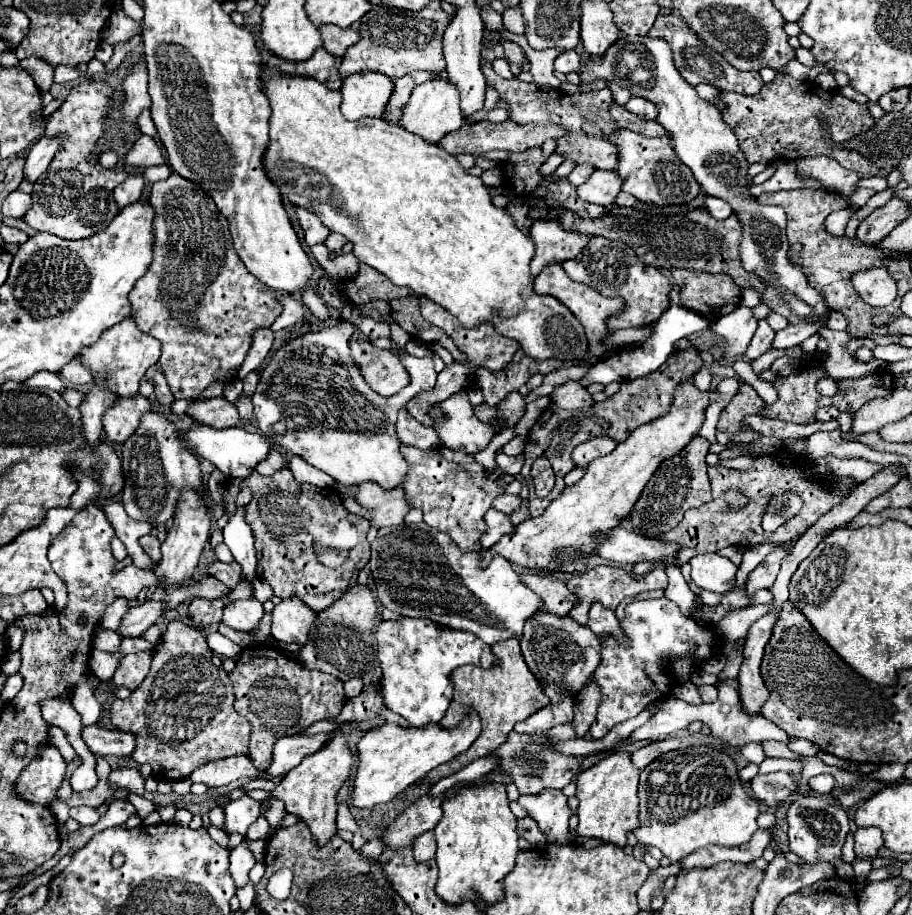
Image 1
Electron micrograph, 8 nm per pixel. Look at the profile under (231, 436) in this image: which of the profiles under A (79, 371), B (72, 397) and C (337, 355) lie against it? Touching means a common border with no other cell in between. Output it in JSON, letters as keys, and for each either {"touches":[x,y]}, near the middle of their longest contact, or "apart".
{"A":"apart","B":"apart","C":{"touches":[264,436]}}

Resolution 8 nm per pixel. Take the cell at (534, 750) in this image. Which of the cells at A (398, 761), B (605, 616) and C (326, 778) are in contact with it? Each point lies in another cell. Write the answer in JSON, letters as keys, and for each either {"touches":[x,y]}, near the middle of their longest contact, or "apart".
{"A":"apart","B":"apart","C":"apart"}

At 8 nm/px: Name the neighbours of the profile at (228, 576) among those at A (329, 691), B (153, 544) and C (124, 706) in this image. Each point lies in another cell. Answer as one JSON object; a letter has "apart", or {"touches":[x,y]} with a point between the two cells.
{"A":"apart","B":"apart","C":{"touches":[237,583]}}

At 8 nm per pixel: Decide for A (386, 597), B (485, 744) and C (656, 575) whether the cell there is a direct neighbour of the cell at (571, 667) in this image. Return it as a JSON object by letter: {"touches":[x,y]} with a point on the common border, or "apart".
{"A":{"touches":[528,620]},"B":{"touches":[532,672]},"C":{"touches":[576,620]}}

